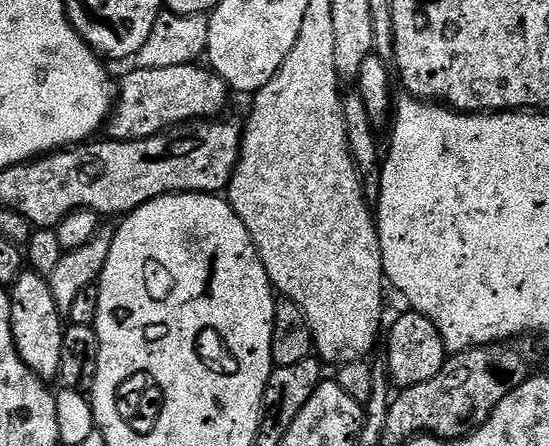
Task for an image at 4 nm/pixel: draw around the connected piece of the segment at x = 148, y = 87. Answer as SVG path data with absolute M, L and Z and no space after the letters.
M199 63L188 65L165 67L161 70L149 70L132 68L132 73L127 73L117 85L117 100L112 108L111 116L105 126L106 132L116 141L136 141L152 137L158 133L167 132L169 127L185 125L188 121L200 119L215 119L227 105L227 93L229 86L226 85L217 74L210 68Z

